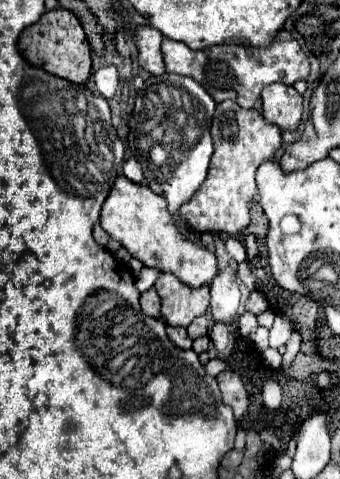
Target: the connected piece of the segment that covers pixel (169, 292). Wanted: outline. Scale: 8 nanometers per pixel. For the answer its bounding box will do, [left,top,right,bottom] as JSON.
[154,274,210,326]

